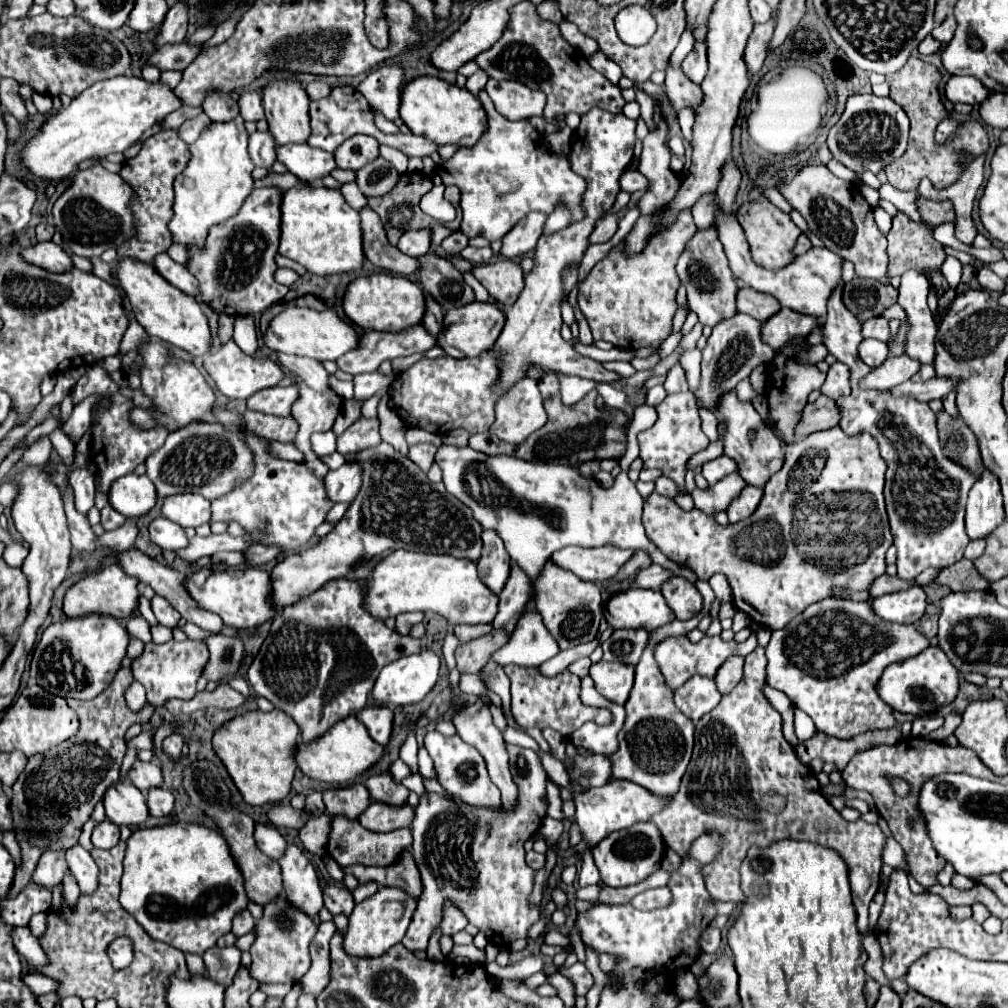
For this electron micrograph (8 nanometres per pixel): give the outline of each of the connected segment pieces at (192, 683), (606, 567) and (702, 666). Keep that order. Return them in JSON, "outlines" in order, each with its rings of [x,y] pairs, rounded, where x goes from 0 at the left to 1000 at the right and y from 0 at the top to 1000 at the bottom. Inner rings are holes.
{"outlines":[[[[167,636],[161,640],[145,638],[139,652],[131,654],[131,670],[145,682],[145,691],[151,701],[165,701],[169,693],[190,693],[194,689],[194,676],[200,670],[206,642],[202,636]]],[[[599,541],[591,545],[577,543],[560,543],[548,551],[550,559],[569,566],[575,574],[581,576],[599,576],[607,574],[613,564],[625,557],[629,551],[627,545],[613,545],[609,541]]],[[[746,620],[746,630],[744,634],[740,634],[738,638],[730,638],[728,634],[726,636],[716,636],[716,632],[702,632],[698,630],[692,638],[687,638],[681,630],[671,630],[671,632],[661,632],[657,634],[655,638],[651,638],[649,642],[649,652],[653,656],[653,662],[659,670],[659,676],[661,680],[671,686],[673,682],[677,682],[687,670],[696,670],[696,672],[708,672],[710,666],[714,664],[714,660],[726,652],[726,650],[732,650],[732,652],[740,652],[742,648],[746,648],[750,644],[750,620]]]]}

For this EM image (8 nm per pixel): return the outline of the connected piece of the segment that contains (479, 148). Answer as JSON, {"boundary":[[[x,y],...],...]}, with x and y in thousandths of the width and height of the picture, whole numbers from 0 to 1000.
{"boundary":[[[482,88],[474,92],[474,98],[478,100],[482,112],[484,112],[484,128],[482,134],[472,142],[472,146],[456,146],[442,162],[435,166],[435,174],[438,176],[440,184],[452,184],[458,191],[458,223],[456,229],[464,235],[482,235],[484,239],[498,237],[522,211],[526,209],[540,209],[548,211],[552,201],[562,201],[567,207],[567,219],[577,217],[577,205],[573,205],[573,197],[577,197],[577,189],[581,188],[581,182],[565,170],[563,158],[554,158],[546,146],[542,144],[540,136],[524,122],[524,120],[506,120],[498,116],[492,108],[488,98],[484,96]]]}

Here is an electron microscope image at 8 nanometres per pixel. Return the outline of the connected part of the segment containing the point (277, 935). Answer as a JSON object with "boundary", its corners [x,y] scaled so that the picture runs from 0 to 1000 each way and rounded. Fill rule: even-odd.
{"boundary":[[[276,888],[260,900],[260,910],[254,914],[252,926],[254,932],[248,939],[250,957],[248,967],[258,975],[296,975],[298,969],[308,961],[308,934],[313,928],[313,918],[296,900],[284,894],[282,888]]]}

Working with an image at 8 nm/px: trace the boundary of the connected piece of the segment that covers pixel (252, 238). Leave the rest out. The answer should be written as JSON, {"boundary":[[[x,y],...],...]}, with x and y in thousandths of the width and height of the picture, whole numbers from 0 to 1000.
{"boundary":[[[274,186],[252,188],[230,217],[208,225],[202,245],[185,243],[187,255],[188,255],[187,257],[188,269],[196,277],[200,303],[206,303],[214,311],[238,314],[238,313],[260,311],[268,307],[272,301],[278,301],[282,297],[282,293],[286,291],[286,285],[272,279],[272,269],[276,267],[272,261],[272,253],[276,247],[276,237],[278,237],[278,197],[280,197],[280,189]]]}

